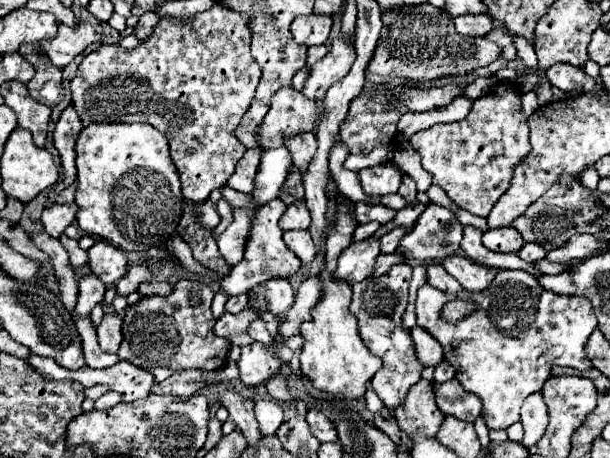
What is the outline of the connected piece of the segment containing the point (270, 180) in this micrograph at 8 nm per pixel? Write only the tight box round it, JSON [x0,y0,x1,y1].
[252,147,292,205]

